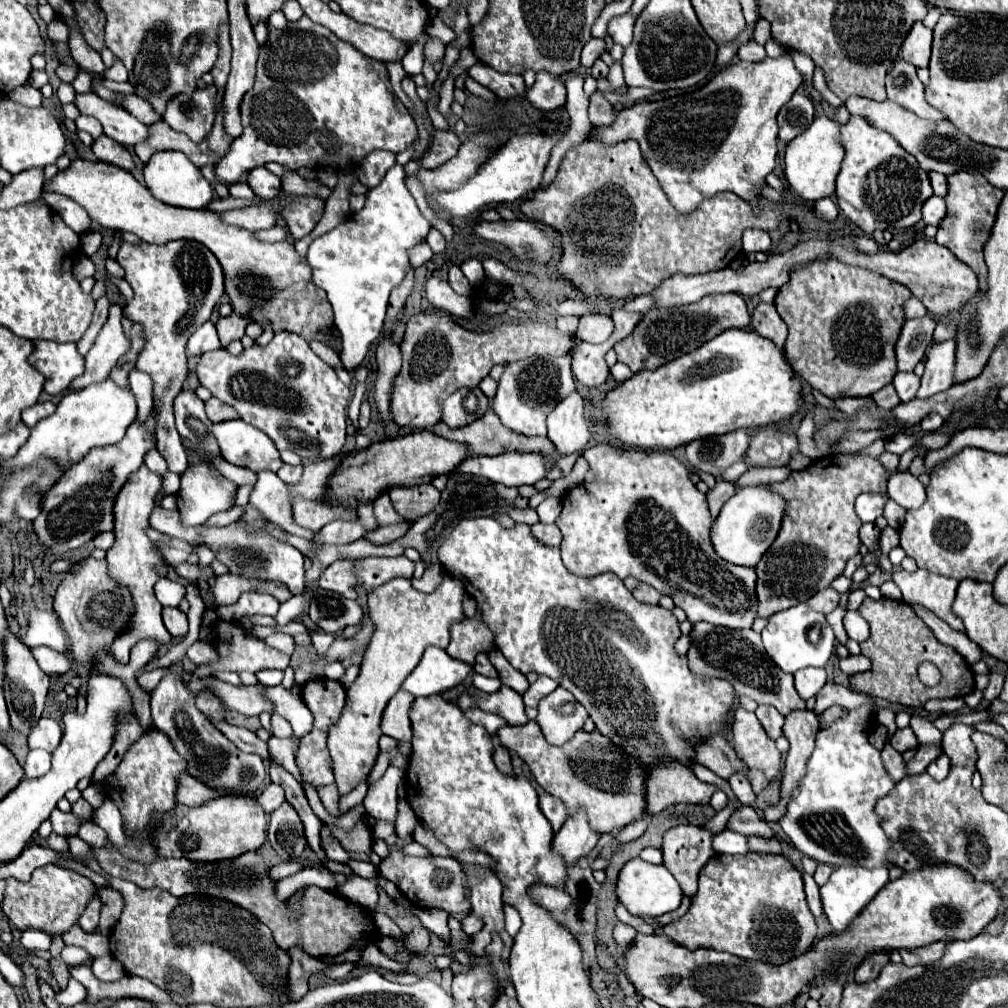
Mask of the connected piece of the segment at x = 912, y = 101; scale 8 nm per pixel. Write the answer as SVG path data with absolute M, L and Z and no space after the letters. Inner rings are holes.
M904 59L894 61L894 67L886 77L886 91L890 101L906 107L908 111L916 113L922 119L934 119L934 121L944 119L944 115L938 109L926 103L924 85L916 75L916 67L906 63Z

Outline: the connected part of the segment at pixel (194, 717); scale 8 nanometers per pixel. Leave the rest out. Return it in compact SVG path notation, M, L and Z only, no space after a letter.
M182 659L174 661L164 673L158 687L152 691L152 721L174 743L176 751L188 761L188 771L196 779L216 789L240 787L246 791L258 791L266 777L266 767L260 755L242 753L226 735L222 735L194 705L194 695L182 683Z

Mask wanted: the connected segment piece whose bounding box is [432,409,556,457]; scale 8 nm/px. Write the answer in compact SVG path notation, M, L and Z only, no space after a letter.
M490 409L486 411L486 415L482 415L482 419L476 419L474 423L466 425L466 427L446 427L446 423L436 423L432 427L434 433L450 439L450 441L460 441L466 443L470 449L470 455L498 455L498 453L506 453L506 451L540 451L546 457L556 457L556 447L550 443L548 437L526 437L526 435L518 435L516 431L510 431L506 427L502 427L502 421L498 419L498 415Z

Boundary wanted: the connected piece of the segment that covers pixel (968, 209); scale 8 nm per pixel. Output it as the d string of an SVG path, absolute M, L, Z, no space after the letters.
M966 171L948 175L948 195L946 205L948 213L938 225L936 243L942 247L948 247L960 261L964 261L968 267L978 271L980 279L980 291L986 287L986 263L984 263L984 243L990 237L990 227L996 221L996 209L1004 197L1004 191L992 187L986 179L968 175Z

